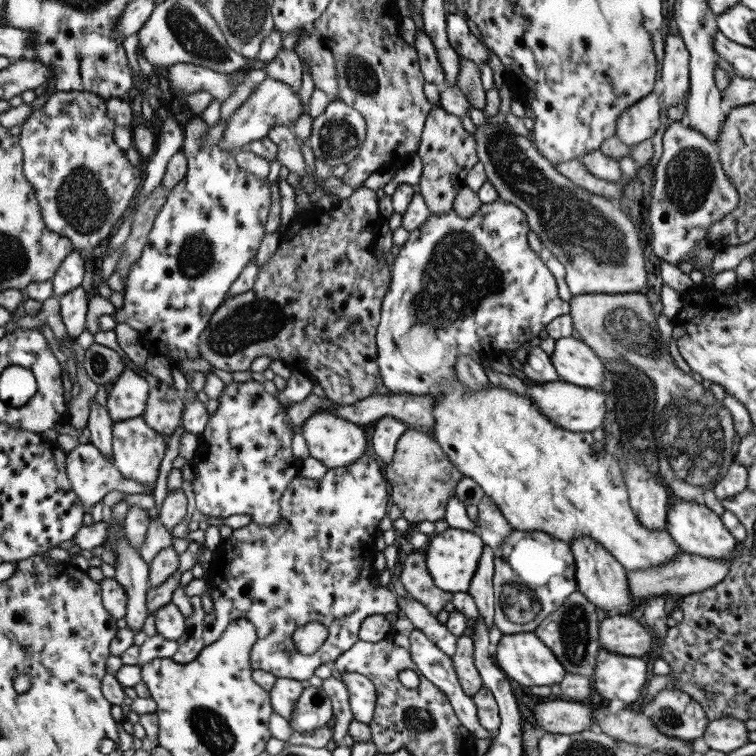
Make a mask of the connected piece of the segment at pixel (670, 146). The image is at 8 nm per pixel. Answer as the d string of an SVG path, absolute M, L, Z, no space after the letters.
M684 116L666 127L662 153L652 172L648 206L651 252L660 262L685 268L695 244L707 239L709 227L737 206L737 191L720 165L715 142L689 129Z

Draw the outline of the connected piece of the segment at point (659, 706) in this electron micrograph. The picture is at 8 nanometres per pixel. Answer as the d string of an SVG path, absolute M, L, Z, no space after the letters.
M678 688L662 689L640 711L656 724L661 734L679 740L701 738L708 723L700 705Z

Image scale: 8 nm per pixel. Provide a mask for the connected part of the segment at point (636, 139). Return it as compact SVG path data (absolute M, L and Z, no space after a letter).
M651 92L627 106L623 114L619 114L615 122L614 135L623 144L632 147L644 140L651 140L655 131L658 130L659 112L662 106L658 103L658 95Z

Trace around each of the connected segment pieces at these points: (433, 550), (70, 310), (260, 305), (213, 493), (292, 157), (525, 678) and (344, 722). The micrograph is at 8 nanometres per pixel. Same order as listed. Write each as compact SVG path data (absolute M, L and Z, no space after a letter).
M448 527L443 533L428 540L423 549L429 576L436 588L447 593L466 592L484 543L474 531L463 531Z
M79 286L59 297L60 315L68 336L77 337L85 329L88 297Z
M358 187L348 198L339 200L333 206L333 210L329 211L329 216L321 224L321 230L319 230L319 224L313 221L313 232L307 234L305 230L301 230L297 236L291 238L291 244L289 244L289 238L285 238L274 250L275 254L271 254L269 262L258 268L257 276L253 281L252 287L247 292L243 292L243 294L232 297L227 295L210 316L210 322L207 323L207 326L198 338L200 358L206 360L212 366L212 369L218 368L229 373L237 372L237 370L239 372L248 372L251 362L255 358L259 358L259 356L271 356L275 359L281 359L291 372L309 376L316 384L321 386L326 394L326 398L338 405L352 405L368 396L375 395L375 388L383 384L376 363L377 349L375 333L378 322L380 321L381 301L387 290L388 282L390 282L389 268L386 264L379 264L375 260L372 252L374 250L373 242L382 225L382 221L383 218L378 211L378 197L375 196L375 191L365 187Z
M258 381L224 384L216 398L217 408L208 416L207 424L198 437L194 456L187 462L193 471L191 491L197 515L225 519L233 515L249 516L259 527L271 527L279 521L279 498L287 484L299 473L299 461L291 454L293 431L288 424L286 410L279 401L263 389Z
M275 124L269 128L267 138L276 144L276 160L280 161L289 171L293 171L300 179L306 174L305 163L299 151L300 143L288 126Z
M532 632L502 634L495 646L493 656L495 664L507 677L528 688L559 684L566 673L563 665L559 664L547 645L544 645Z
M335 677L321 679L321 686L325 694L329 697L332 717L334 720L332 740L336 746L341 746L341 740L346 736L347 727L352 718L349 708L347 689L344 684Z

